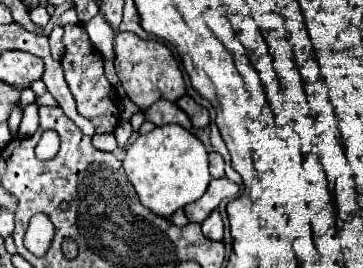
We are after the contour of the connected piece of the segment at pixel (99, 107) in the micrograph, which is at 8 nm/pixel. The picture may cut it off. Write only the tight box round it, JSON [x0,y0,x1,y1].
[62,25,120,133]

